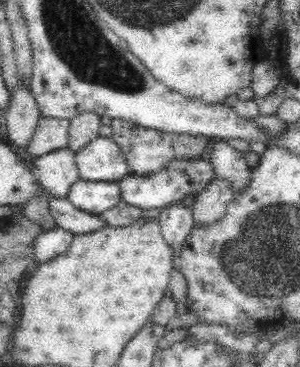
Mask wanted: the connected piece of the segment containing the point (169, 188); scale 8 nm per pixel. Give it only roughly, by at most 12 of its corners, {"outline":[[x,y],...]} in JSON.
{"outline":[[173,158],[167,169],[119,181],[121,199],[163,209],[216,179],[211,160]]}

